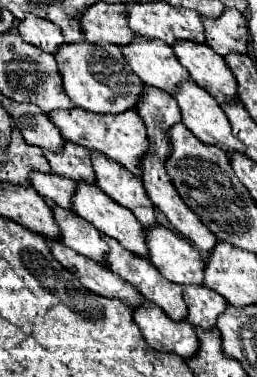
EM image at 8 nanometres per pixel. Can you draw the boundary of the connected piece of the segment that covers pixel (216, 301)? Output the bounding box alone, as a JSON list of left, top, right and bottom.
[184,285,226,327]

